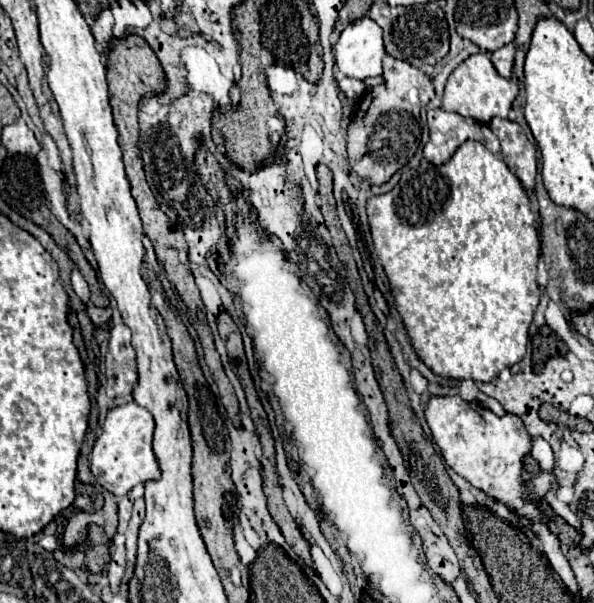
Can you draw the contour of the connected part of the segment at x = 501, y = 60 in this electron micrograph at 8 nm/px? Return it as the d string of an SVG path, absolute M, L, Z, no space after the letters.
M506 44L506 46L502 46L502 48L498 48L496 52L490 54L490 60L492 60L494 68L496 68L498 74L504 76L504 78L510 78L510 76L512 76L512 60L514 60L514 52L516 52L514 44Z

